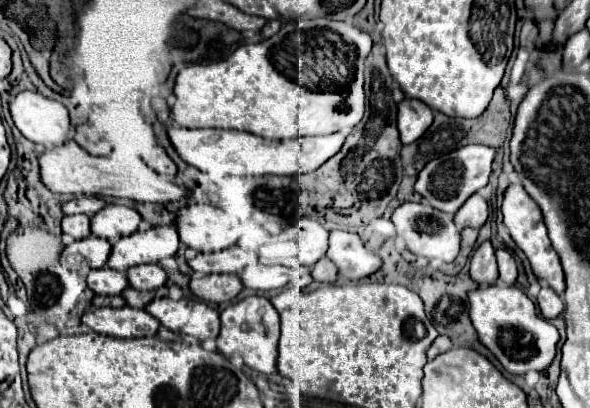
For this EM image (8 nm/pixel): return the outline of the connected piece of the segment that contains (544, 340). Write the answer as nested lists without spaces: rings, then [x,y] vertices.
[[[491,285],[469,293],[471,321],[479,333],[479,341],[497,357],[501,367],[513,375],[527,371],[545,371],[557,351],[559,331],[537,313],[535,303],[519,287]]]

